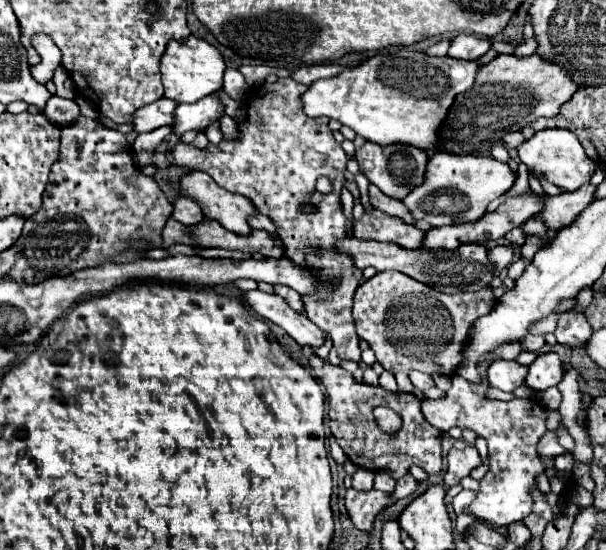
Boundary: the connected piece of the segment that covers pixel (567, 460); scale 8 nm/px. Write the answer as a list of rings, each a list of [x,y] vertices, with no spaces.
[[[570,453],[559,455],[554,459],[554,467],[559,471],[571,472],[573,464],[574,458]]]

